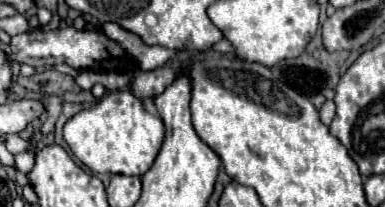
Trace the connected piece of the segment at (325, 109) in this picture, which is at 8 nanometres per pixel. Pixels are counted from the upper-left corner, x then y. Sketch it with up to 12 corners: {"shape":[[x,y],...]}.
{"shape":[[327,100],[320,108],[323,124],[335,118],[335,103]]}

